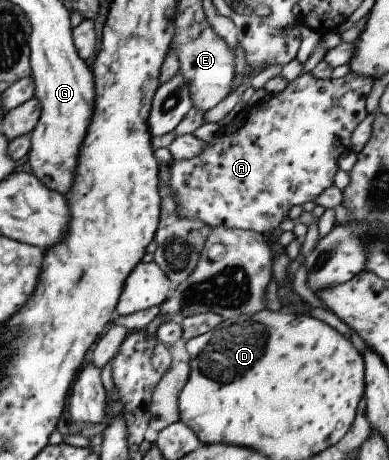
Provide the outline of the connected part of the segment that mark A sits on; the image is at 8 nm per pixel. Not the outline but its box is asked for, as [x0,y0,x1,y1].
[166,72,373,235]

